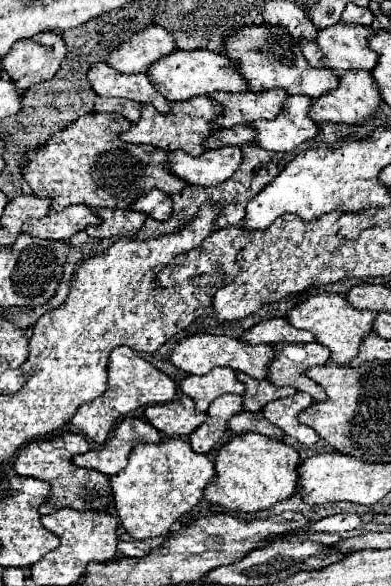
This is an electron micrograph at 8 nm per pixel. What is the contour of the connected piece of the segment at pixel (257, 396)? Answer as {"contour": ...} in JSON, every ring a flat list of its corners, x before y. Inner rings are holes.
{"contour":[[239,372,237,378,247,388,243,394,243,408,249,412,261,412,267,402,277,400,277,398,287,398,297,392,295,388,277,388,277,386,269,384,267,380,255,380,243,372]]}

